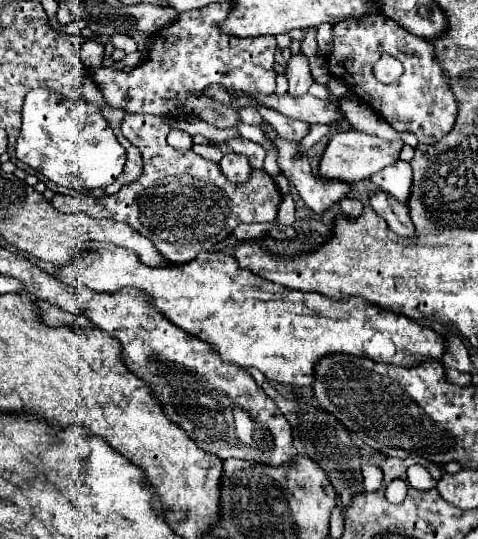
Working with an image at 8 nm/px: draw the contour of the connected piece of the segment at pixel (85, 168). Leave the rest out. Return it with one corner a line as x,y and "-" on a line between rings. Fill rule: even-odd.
47,87
31,89
23,103
23,127
17,159
63,187
95,189
115,183
125,165
125,151
101,115
99,105
73,101

